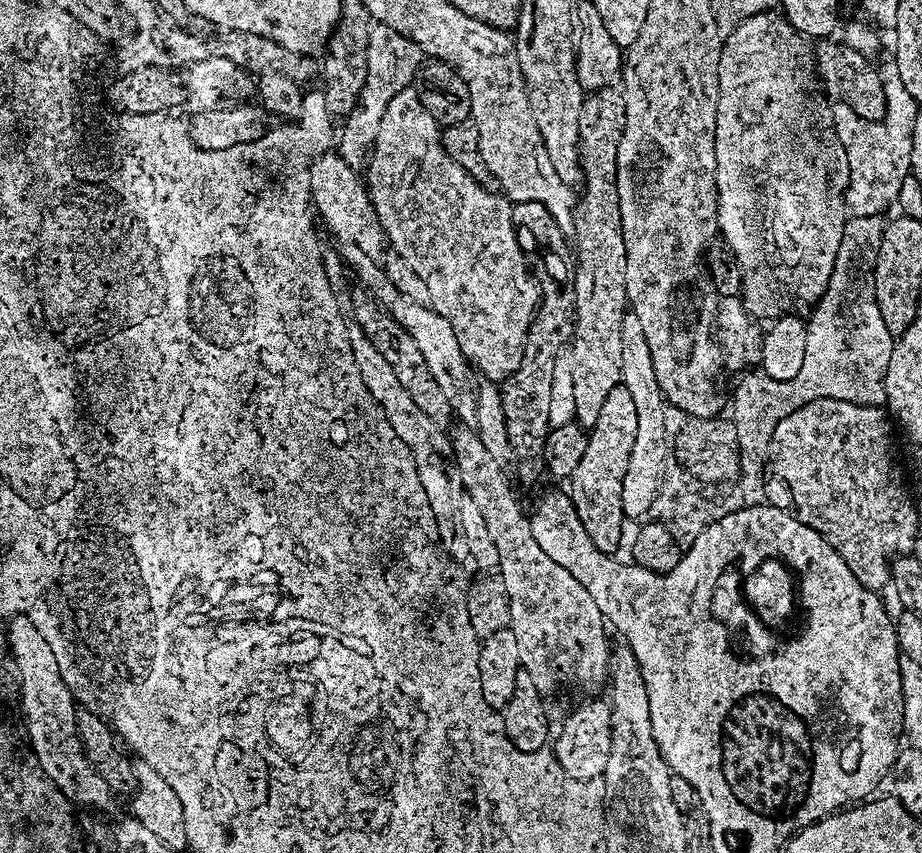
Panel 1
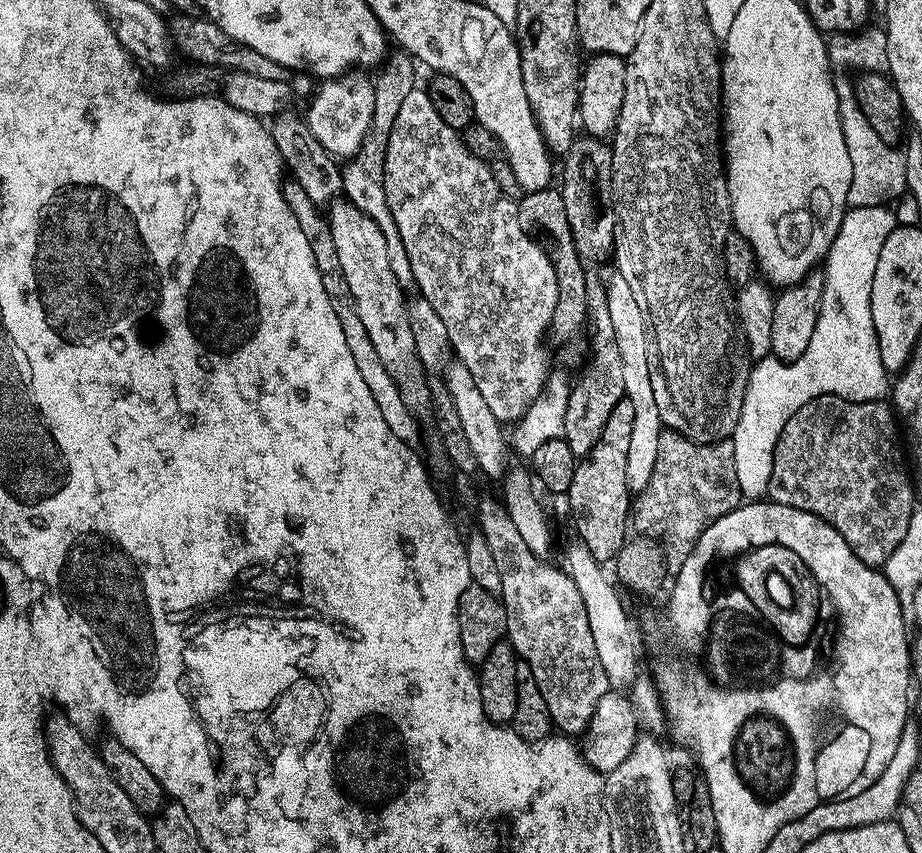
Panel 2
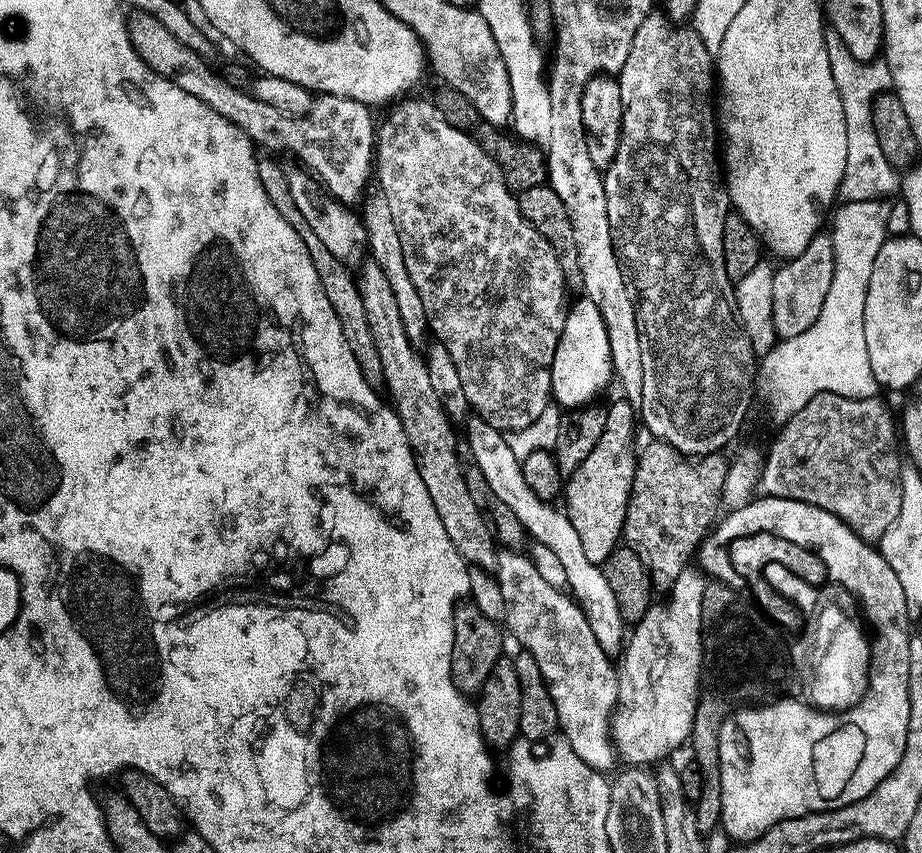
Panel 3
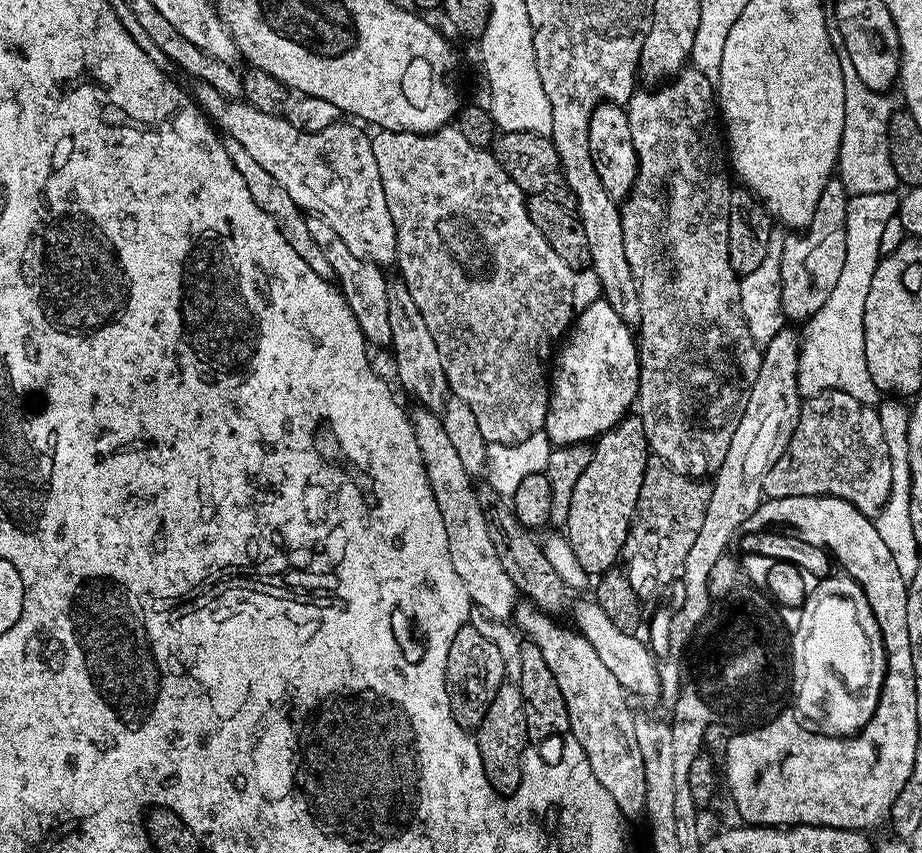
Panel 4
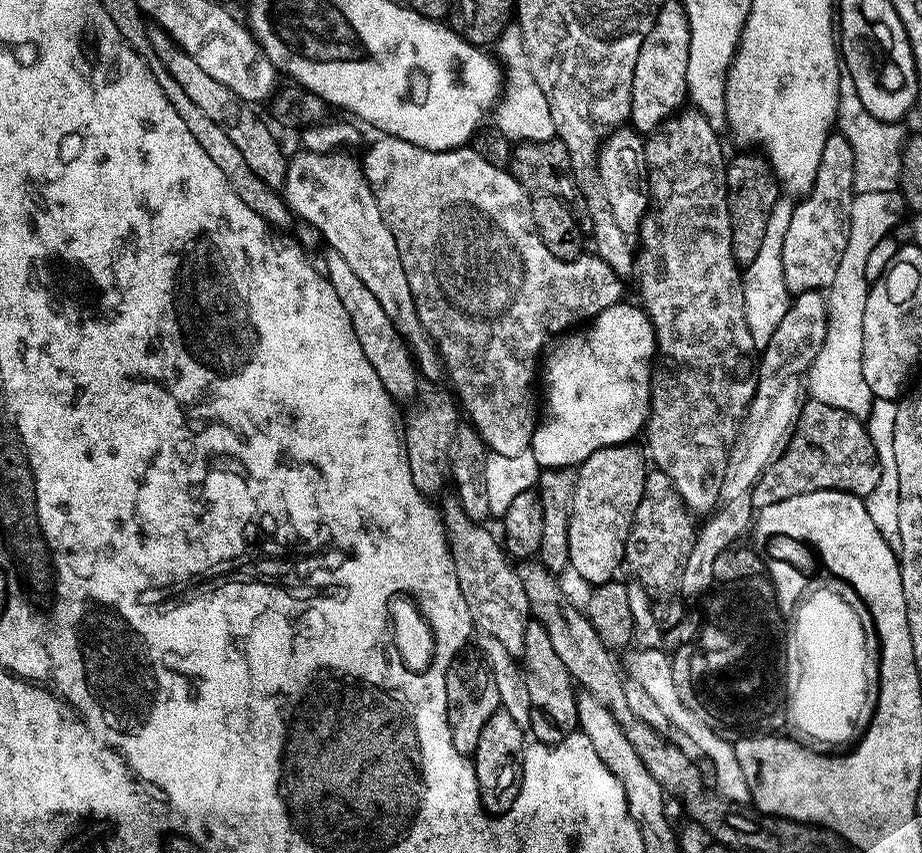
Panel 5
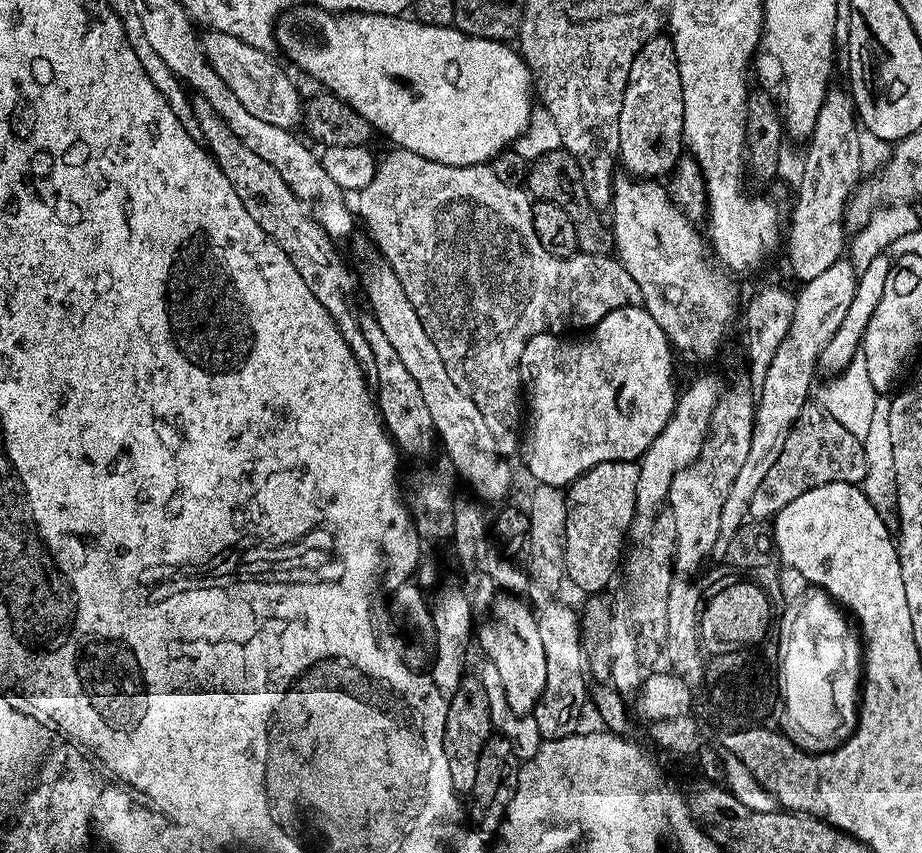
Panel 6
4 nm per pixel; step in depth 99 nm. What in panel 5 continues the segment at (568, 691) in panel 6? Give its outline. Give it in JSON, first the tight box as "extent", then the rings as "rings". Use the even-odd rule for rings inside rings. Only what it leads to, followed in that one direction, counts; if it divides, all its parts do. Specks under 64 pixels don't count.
{"extent":[522,618,578,746],"rings":[[[532,618],[529,619],[524,635],[522,653],[522,675],[526,682],[526,694],[530,694],[530,732],[541,740],[541,745],[554,746],[562,742],[562,738],[578,728],[578,706],[576,705],[577,689],[574,679],[566,670],[562,658],[554,651],[550,642],[550,634],[546,634],[546,626]]]}

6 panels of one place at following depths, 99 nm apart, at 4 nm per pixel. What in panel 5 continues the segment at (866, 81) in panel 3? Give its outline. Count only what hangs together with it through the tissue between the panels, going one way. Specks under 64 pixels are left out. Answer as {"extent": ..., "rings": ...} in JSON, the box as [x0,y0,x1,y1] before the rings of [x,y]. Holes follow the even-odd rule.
{"extent":[835,58,906,194],"rings":[[[841,58],[838,62],[838,110],[835,127],[845,136],[854,152],[854,186],[862,194],[882,194],[895,192],[900,186],[902,174],[902,154],[906,131],[904,124],[882,121],[870,114],[858,98],[858,89],[854,87],[854,78],[850,78],[850,65]]]}

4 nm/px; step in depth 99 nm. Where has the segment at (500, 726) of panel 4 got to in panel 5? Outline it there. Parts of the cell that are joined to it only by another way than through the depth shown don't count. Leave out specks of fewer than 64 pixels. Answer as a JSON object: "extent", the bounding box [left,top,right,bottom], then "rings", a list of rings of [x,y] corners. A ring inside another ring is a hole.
{"extent":[474,710,525,816],"rings":[[[497,710],[486,718],[486,726],[482,726],[482,734],[478,738],[478,746],[474,753],[480,805],[489,816],[503,816],[512,811],[513,806],[521,799],[520,779],[524,776],[524,768],[520,765],[520,755],[524,752],[525,729],[510,718],[502,710]]]}

